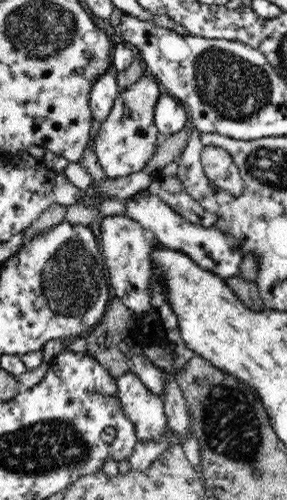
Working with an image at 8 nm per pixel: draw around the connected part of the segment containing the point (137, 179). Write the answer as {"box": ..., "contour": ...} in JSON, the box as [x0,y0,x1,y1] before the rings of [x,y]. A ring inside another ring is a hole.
{"box":[81,139,155,201],"contour":[[[89,139],[81,162],[92,176],[96,195],[102,199],[120,199],[122,201],[134,193],[148,189],[155,176],[147,171],[142,171],[119,178],[108,177],[98,163],[94,149],[95,142]]]}

